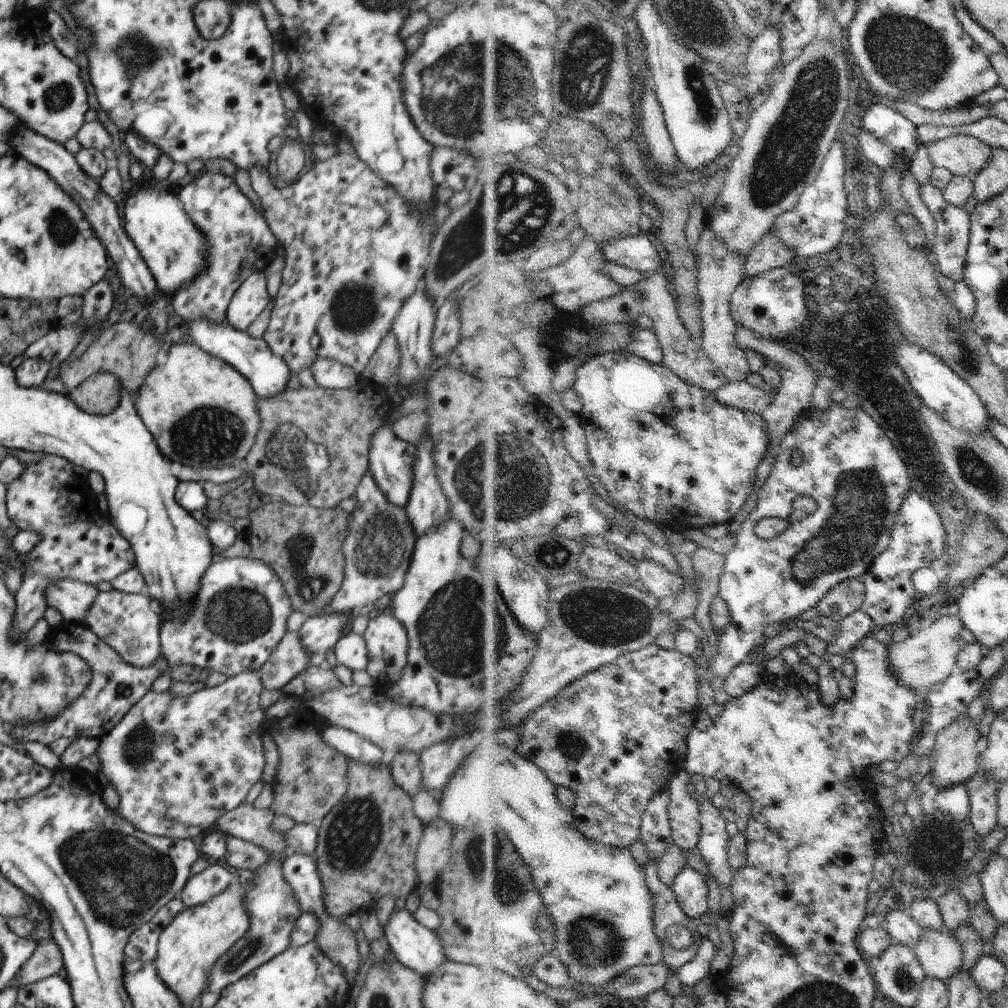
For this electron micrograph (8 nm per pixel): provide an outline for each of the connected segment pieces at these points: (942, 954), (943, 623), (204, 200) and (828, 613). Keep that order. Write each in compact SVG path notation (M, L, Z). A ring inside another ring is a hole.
M944 926L942 929L925 929L916 950L927 976L935 976L944 982L963 966L962 945Z
M944 615L934 619L931 625L926 626L915 637L906 642L892 643L893 669L899 676L901 683L918 689L921 696L926 696L932 686L939 686L956 671L959 652L963 650L964 642L960 632L966 628L958 615Z
M204 170L182 187L177 197L193 225L207 236L209 258L203 274L175 294L172 309L184 322L206 319L222 325L227 320L227 308L238 287L250 275L263 272L278 256L279 242L266 218L240 191L231 176Z
M863 579L845 580L828 594L817 610L822 616L841 622L862 609L866 599L867 584Z

